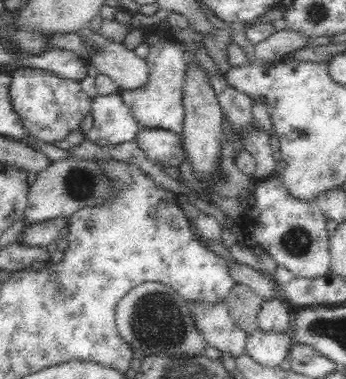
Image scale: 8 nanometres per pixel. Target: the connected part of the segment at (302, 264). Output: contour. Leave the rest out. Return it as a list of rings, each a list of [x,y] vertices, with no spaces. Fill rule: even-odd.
[[[278,174],[255,182],[251,197],[249,212],[241,215],[238,222],[271,253],[275,265],[284,266],[296,278],[319,278],[330,271],[330,233],[325,228],[328,218],[317,202],[288,198]]]

